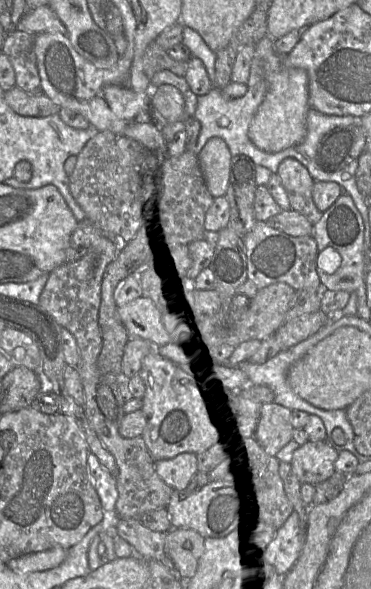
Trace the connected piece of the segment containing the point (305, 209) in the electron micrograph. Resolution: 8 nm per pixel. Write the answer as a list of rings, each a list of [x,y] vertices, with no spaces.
[[[288,158],[283,160],[276,173],[284,187],[291,209],[305,216],[312,224],[322,217],[314,204],[312,190],[315,180],[308,170],[297,160]]]

